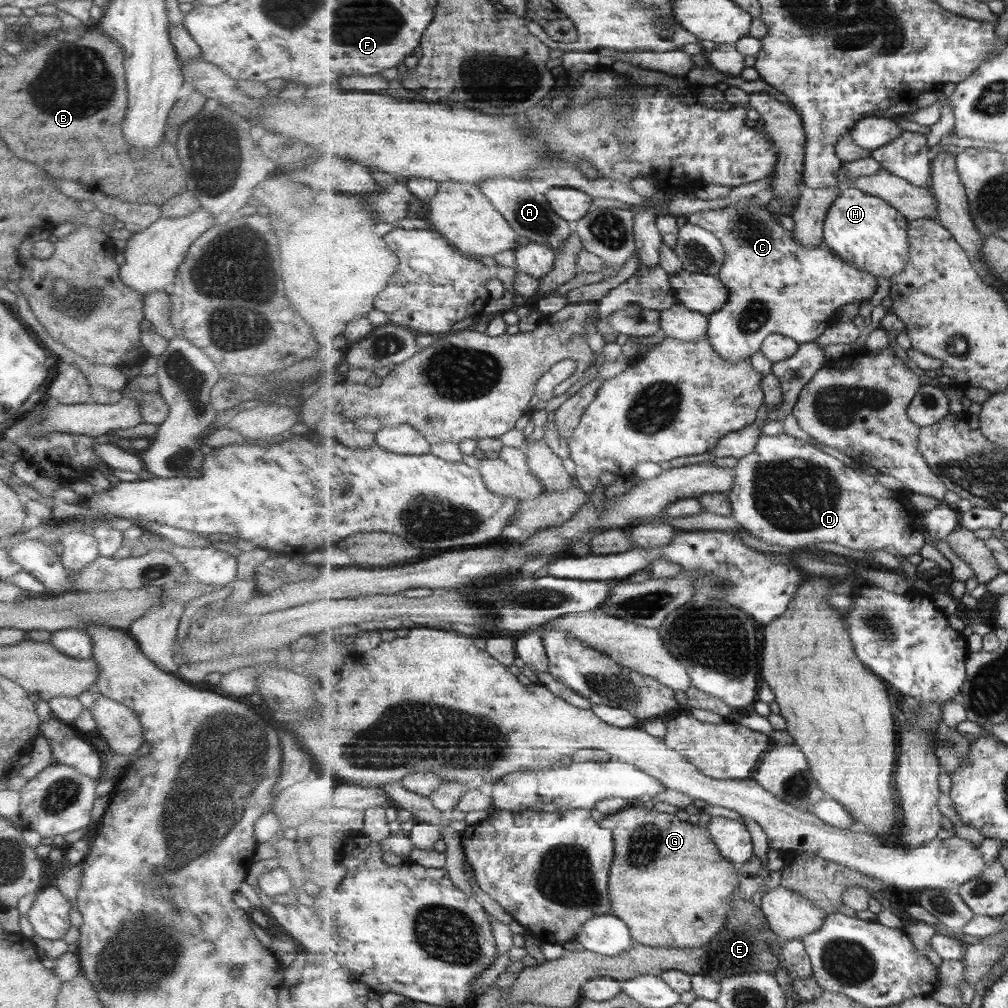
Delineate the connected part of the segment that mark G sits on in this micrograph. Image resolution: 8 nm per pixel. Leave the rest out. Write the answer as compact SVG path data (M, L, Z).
M640 804L631 806L627 810L605 815L600 820L600 823L604 828L611 830L614 835L614 840L617 840L616 855L614 856L609 879L613 915L621 917L621 920L624 920L630 926L633 938L637 943L644 944L645 946L663 948L701 948L711 943L713 939L720 935L720 932L726 927L728 914L732 911L732 908L734 908L734 895L737 894L741 874L737 871L738 865L721 854L716 842L713 841L711 834L709 834L706 825L691 824L689 821L680 820L675 814L658 812L653 808L648 810Z

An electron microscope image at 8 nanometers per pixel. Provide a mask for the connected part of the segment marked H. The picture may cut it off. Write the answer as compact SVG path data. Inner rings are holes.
M842 188L825 218L824 240L845 263L851 263L875 277L891 280L891 277L905 270L905 265L909 263L909 222L907 217L886 200L858 188Z

